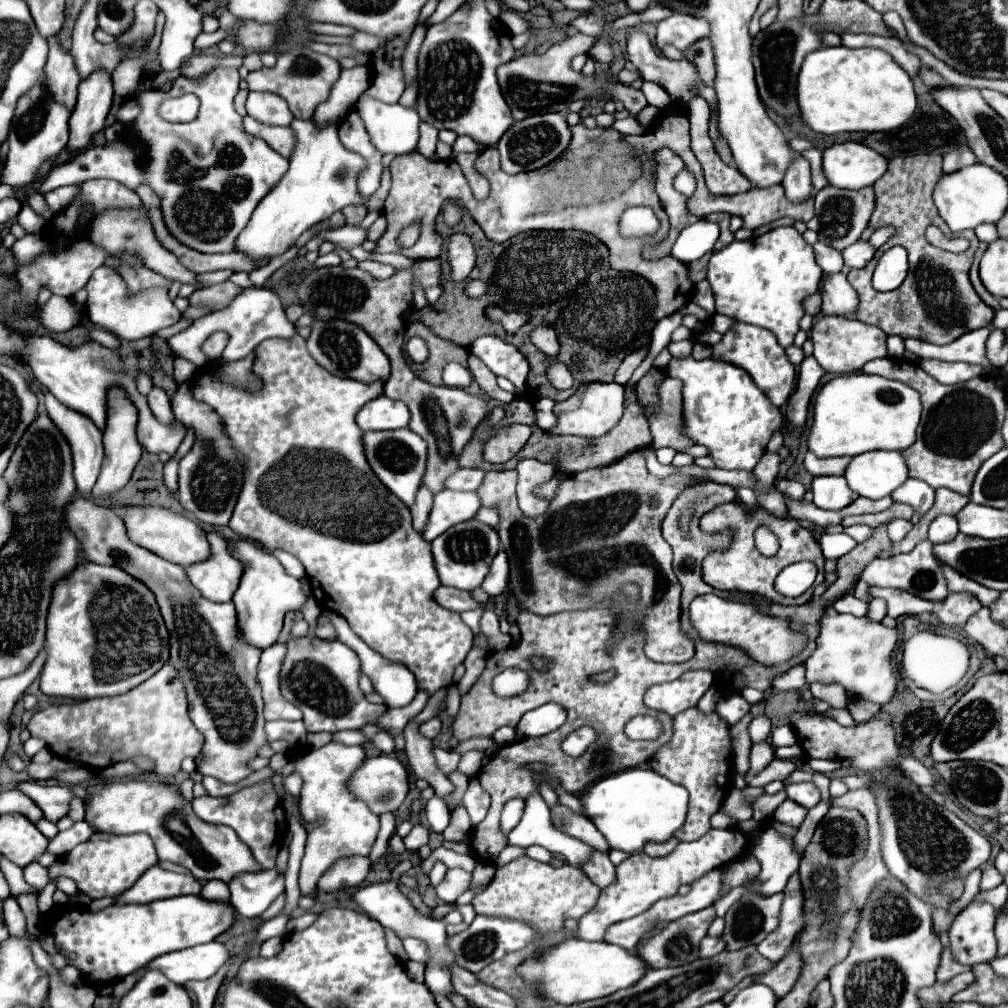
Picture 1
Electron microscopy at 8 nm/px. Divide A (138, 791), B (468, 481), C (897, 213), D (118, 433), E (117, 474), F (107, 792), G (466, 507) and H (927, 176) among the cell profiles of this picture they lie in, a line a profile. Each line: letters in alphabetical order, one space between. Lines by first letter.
A F
B
C H
D E
G

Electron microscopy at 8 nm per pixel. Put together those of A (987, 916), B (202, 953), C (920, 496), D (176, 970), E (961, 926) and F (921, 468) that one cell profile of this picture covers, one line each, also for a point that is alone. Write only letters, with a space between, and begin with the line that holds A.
A E
B D
C
F

